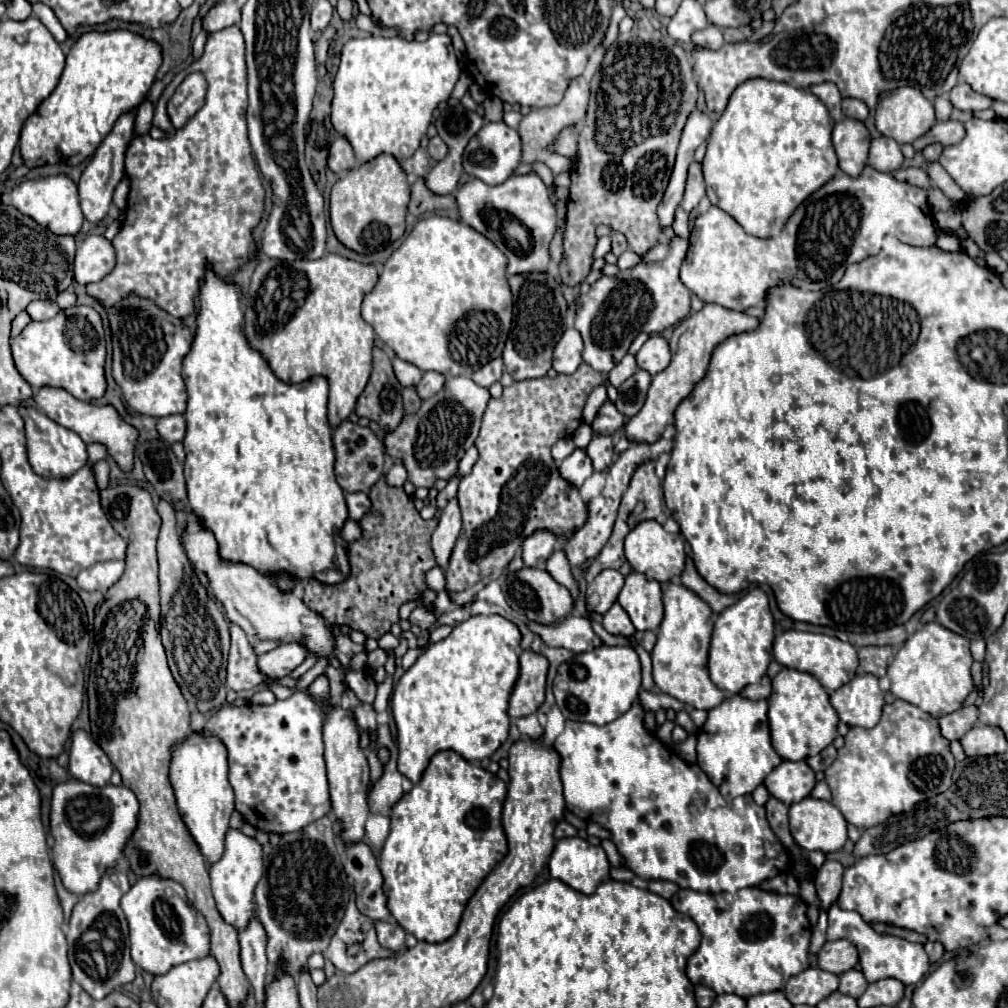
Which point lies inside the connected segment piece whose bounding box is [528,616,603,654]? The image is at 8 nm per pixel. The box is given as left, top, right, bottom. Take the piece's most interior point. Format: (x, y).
(575, 634)

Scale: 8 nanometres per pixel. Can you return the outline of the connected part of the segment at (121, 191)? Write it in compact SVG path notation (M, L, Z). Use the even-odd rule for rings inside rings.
M123 178L113 194L113 206L117 206L119 210L125 210L127 206L127 196L129 196L129 178Z

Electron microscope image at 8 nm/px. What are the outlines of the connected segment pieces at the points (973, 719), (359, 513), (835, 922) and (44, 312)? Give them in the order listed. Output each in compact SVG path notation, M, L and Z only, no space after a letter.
M971 706L971 708L959 708L947 716L941 716L939 718L941 734L947 740L959 740L969 728L977 724L977 714L979 714L977 708Z
M363 492L345 494L345 500L347 500L347 508L349 508L349 518L353 518L353 520L361 520L365 514L369 514L373 510L369 496Z
M837 904L829 910L829 928L827 928L827 940L849 940L859 950L859 964L863 968L863 976L867 982L877 982L883 978L897 978L903 984L917 984L923 980L923 976L929 972L931 964L921 944L911 944L907 940L901 940L897 936L889 934L877 934L857 912L841 910Z
M35 300L27 306L27 314L31 316L31 320L35 322L43 322L53 318L59 312L59 306L53 300Z

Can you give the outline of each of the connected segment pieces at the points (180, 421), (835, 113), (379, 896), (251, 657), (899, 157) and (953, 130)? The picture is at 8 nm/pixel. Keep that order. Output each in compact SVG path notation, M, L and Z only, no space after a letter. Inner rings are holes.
M173 414L165 416L157 422L159 436L167 442L181 442L185 438L185 416L183 414Z
M823 82L819 86L811 86L811 92L827 106L831 118L835 122L843 120L843 112L841 112L841 94L837 90L837 86L833 82Z
M361 842L359 846L345 850L345 872L355 880L353 888L359 912L375 922L389 922L391 914L385 906L385 894L381 890L383 878L369 846Z
M229 622L229 632L231 632L231 652L227 660L227 688L237 692L251 690L267 678L263 678L263 674L255 670L257 656L253 652L247 634L233 622Z
M881 136L871 142L869 150L869 166L873 166L879 172L895 172L903 166L903 154L901 146L887 136Z
M947 120L947 122L937 122L927 134L923 134L923 138L915 140L915 150L923 150L929 144L941 144L941 146L951 146L957 144L963 138L965 130L961 122L955 120Z

